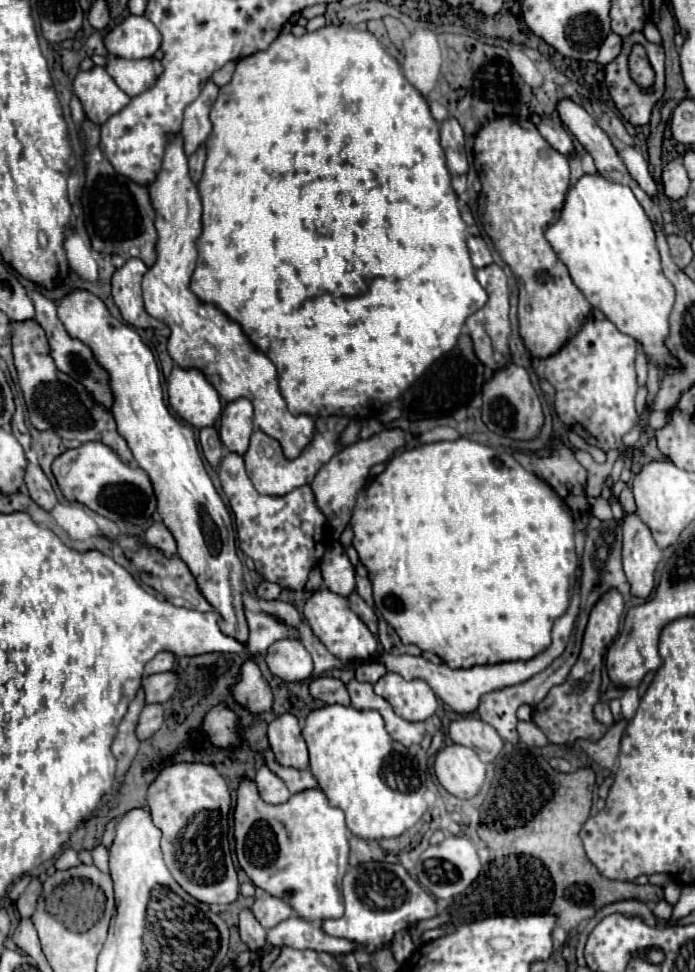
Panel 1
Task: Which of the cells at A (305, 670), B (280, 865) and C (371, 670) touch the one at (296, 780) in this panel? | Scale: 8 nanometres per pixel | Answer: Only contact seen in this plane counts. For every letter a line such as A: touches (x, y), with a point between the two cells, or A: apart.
A: apart
B: touches (304, 789)
C: apart

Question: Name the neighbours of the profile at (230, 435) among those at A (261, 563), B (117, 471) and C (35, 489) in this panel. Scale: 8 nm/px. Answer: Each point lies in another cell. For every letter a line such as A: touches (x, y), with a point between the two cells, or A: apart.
A: touches (234, 452)
B: apart
C: apart

